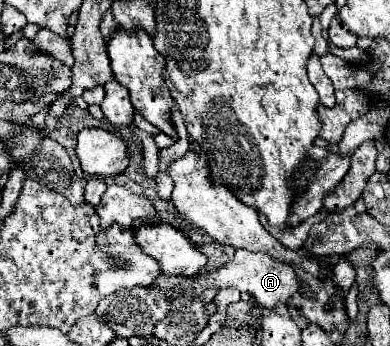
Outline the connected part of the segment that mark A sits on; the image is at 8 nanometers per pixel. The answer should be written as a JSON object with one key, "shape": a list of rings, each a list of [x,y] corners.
{"shape":[[[237,249],[233,259],[225,265],[221,265],[219,269],[215,269],[213,273],[205,273],[205,275],[193,275],[193,277],[183,277],[183,275],[165,275],[161,273],[155,283],[153,283],[161,293],[163,297],[167,297],[169,301],[173,301],[177,295],[171,291],[171,287],[181,287],[185,289],[191,297],[199,297],[205,289],[213,287],[213,289],[225,289],[225,287],[235,287],[239,291],[249,291],[255,301],[259,301],[261,305],[265,307],[273,307],[277,303],[289,303],[291,301],[291,295],[297,293],[299,289],[299,279],[295,275],[295,271],[291,269],[291,265],[285,265],[281,261],[275,261],[273,257],[269,257],[267,253],[253,253],[253,251],[247,251],[247,249]]]}

